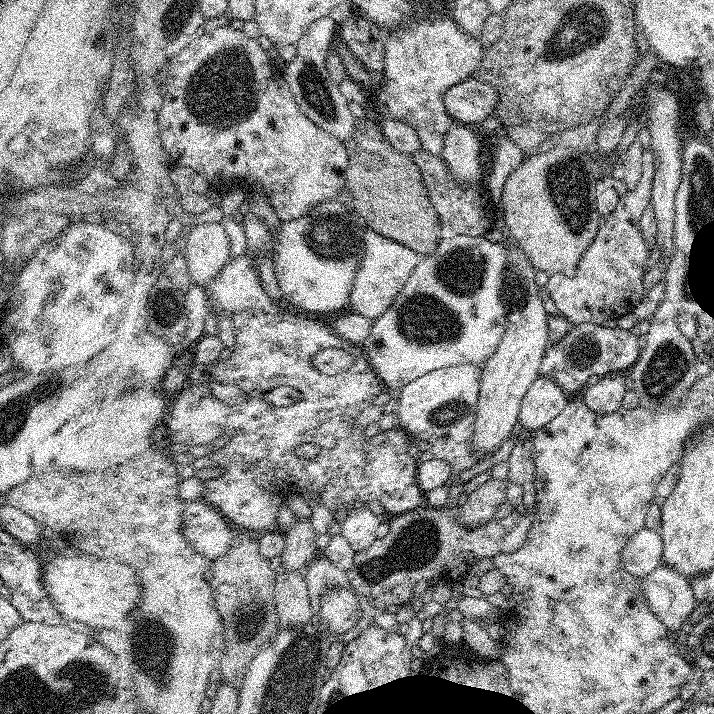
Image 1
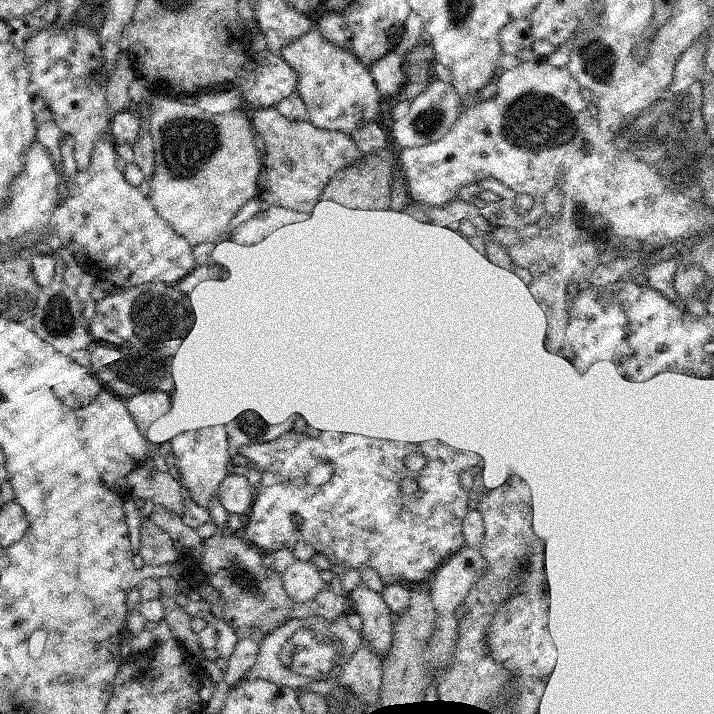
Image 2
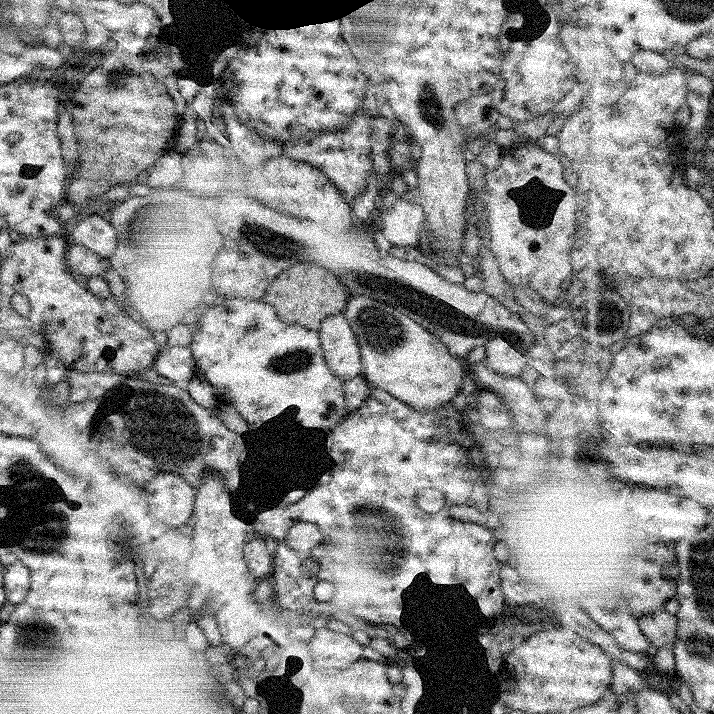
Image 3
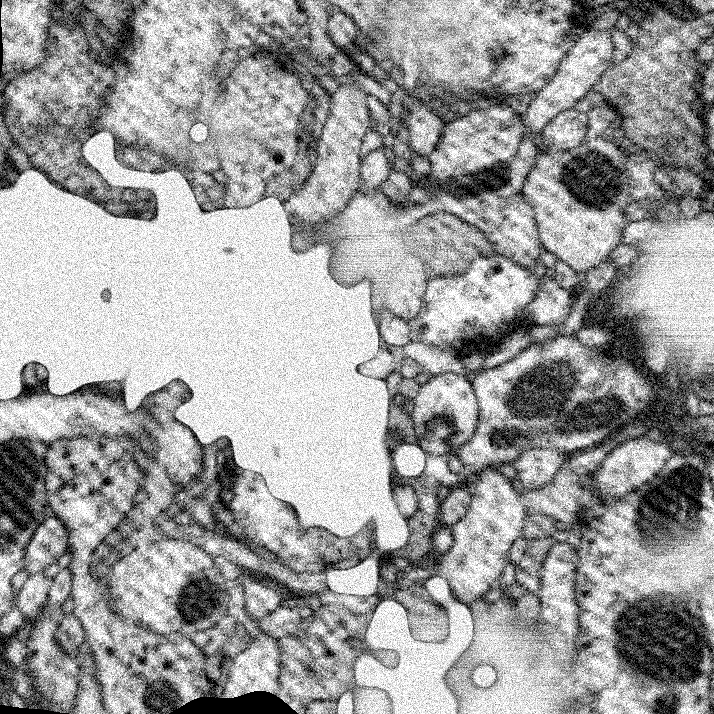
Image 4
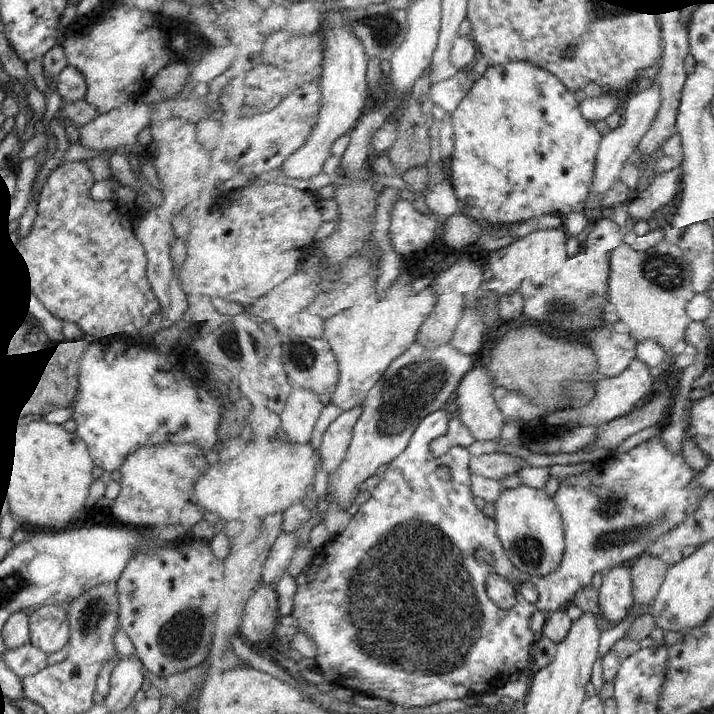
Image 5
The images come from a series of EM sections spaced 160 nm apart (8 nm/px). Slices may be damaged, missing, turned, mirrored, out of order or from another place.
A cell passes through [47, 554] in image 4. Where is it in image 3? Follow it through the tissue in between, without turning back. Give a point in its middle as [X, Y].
[660, 627]

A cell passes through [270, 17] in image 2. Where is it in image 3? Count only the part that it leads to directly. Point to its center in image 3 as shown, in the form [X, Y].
[252, 150]

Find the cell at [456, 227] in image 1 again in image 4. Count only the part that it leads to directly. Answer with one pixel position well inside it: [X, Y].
[491, 201]

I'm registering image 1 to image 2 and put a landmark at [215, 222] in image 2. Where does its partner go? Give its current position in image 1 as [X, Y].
[540, 256]

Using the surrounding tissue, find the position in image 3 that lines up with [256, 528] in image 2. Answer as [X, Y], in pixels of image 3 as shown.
[285, 590]

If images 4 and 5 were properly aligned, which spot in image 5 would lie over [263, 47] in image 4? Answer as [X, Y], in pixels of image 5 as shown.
[266, 176]

